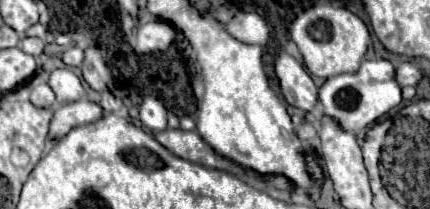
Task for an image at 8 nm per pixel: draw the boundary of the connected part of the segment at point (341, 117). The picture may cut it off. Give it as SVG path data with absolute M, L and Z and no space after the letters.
M386 58L364 60L358 72L352 74L338 74L326 80L320 88L318 98L324 106L324 114L332 116L344 130L360 132L362 128L374 124L380 116L388 114L402 102L402 88L396 82L396 68Z

